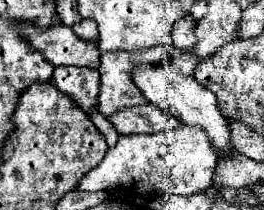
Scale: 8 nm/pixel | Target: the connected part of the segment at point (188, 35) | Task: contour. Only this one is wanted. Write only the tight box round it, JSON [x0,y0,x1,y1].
[172,16,196,50]

